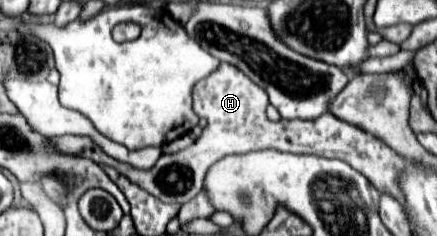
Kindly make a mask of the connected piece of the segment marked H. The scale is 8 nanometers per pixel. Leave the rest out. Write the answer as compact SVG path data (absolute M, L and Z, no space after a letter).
M221 62L221 66L211 72L205 80L199 80L193 88L193 110L207 120L207 126L203 128L203 134L195 140L195 144L187 150L181 150L171 156L161 156L157 164L143 172L133 170L131 166L125 166L123 162L117 162L115 158L109 158L103 150L97 150L89 138L81 136L53 136L47 138L51 146L57 148L57 152L65 156L83 156L99 166L111 166L119 174L125 174L131 182L141 186L151 196L159 198L167 204L185 204L191 198L195 198L203 190L203 178L209 170L209 166L217 160L221 160L227 154L241 154L251 150L263 150L263 148L275 148L281 152L293 152L293 154L315 154L325 158L339 158L345 160L349 166L359 170L367 180L381 192L391 198L395 198L405 208L405 196L401 190L401 172L407 168L405 160L391 150L385 142L375 138L373 134L339 120L335 116L321 116L315 120L279 120L271 122L265 116L265 108L269 104L267 92L257 86L253 80L249 80L237 66L229 62Z

